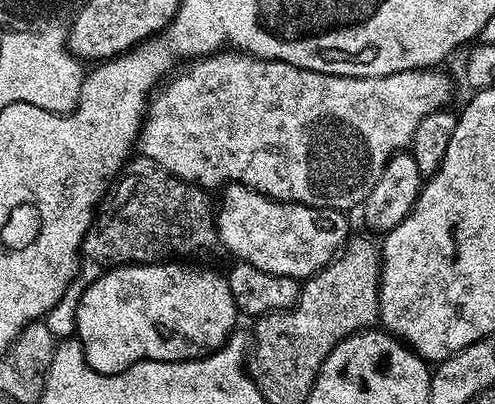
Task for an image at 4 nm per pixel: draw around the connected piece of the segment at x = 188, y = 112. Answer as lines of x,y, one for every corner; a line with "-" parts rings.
217,52
189,61
185,66
188,67
177,78
169,77
149,101
144,125
140,128
139,153
141,150
145,154
141,155
165,174
182,178
201,188
223,187
225,184
247,186
248,189
256,190
278,202
299,202
301,206
315,206
321,210
349,212
355,206
356,209
363,207
366,196
370,196
370,188
374,188
374,184
378,184
378,176
382,176
382,168
386,168
395,154
407,151
414,140
414,132
418,132
418,124
422,124
422,120
426,120
430,112
445,109
452,98
452,82
440,68
394,72
390,76
377,78
339,78
333,74
303,70
285,62
274,62
271,58
256,58
243,52

